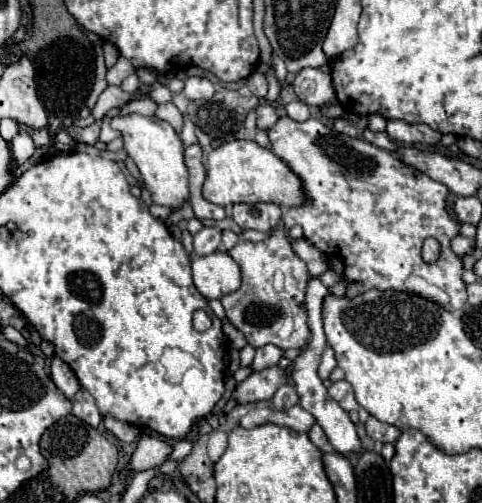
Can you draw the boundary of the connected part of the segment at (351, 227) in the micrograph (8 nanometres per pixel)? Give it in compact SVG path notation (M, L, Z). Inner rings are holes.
M280 117L278 123L268 129L272 151L280 159L284 159L304 181L304 191L308 197L308 203L304 203L302 207L284 211L284 229L290 229L294 225L300 225L304 229L304 237L324 253L330 269L334 269L340 279L350 281L350 287L346 291L348 297L354 297L368 289L406 291L406 279L416 275L448 295L448 301L442 303L448 311L460 309L466 303L466 283L462 281L462 261L450 249L450 241L458 235L460 223L454 221L446 211L448 189L428 175L406 167L386 149L380 149L364 139L352 139L342 133L330 133L330 137L322 137L322 131L334 129L326 127L318 119L298 123L290 117ZM428 237L434 237L440 243L440 255L434 263L424 263L420 255L422 243Z

